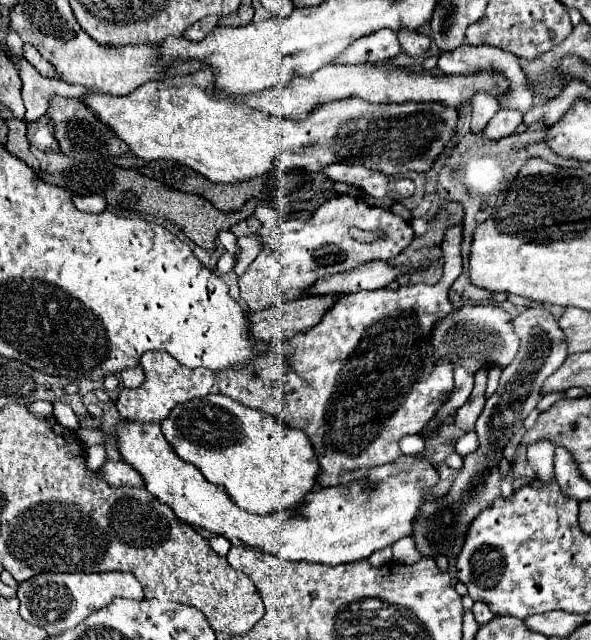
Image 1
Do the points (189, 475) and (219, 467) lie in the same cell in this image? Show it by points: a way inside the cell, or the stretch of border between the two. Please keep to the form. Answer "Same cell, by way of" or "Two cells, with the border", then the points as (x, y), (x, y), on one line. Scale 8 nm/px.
Two cells, with the border (168, 442), (182, 461), (195, 465), (196, 469), (199, 469), (200, 473), (210, 483), (224, 488), (225, 492), (235, 501), (235, 504)

